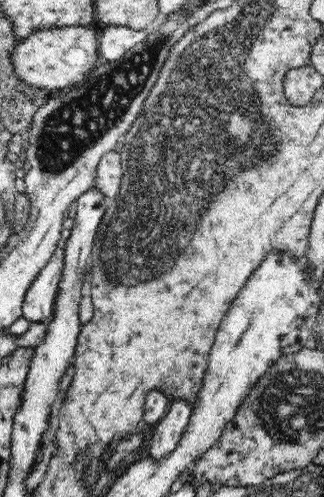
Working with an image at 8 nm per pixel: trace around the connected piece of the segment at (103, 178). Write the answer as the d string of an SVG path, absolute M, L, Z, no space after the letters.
M110 151L101 157L101 162L97 167L95 187L108 197L108 200L114 199L119 194L123 178L121 155L121 152Z

